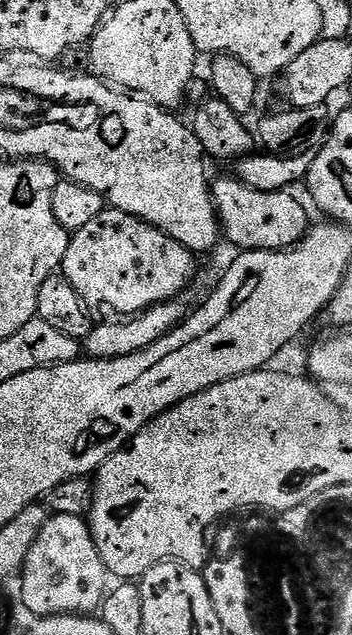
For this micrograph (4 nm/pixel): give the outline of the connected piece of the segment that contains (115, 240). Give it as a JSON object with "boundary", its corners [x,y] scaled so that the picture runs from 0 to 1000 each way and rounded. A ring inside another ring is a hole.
{"boundary":[[[304,326],[247,357],[199,372],[170,428],[267,488],[324,487],[332,496],[386,496],[457,474],[511,469],[560,430],[560,411],[540,392],[463,364]]]}

